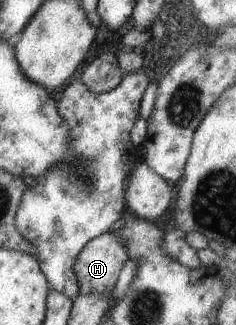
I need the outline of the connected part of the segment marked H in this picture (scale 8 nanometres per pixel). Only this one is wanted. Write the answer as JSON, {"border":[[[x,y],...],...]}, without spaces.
{"border":[[[113,230],[91,239],[78,254],[73,267],[79,293],[111,295],[128,259],[122,239]]]}

